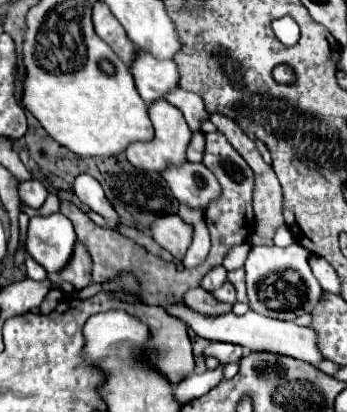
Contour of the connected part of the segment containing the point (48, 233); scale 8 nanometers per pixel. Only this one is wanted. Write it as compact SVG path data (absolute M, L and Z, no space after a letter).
M56 213L30 219L26 251L48 271L48 275L60 273L70 263L74 245L76 233L68 217Z

